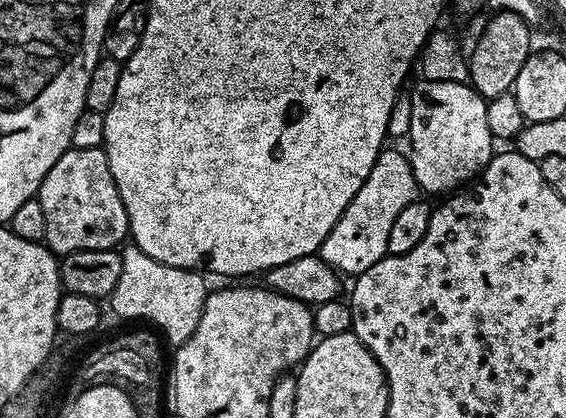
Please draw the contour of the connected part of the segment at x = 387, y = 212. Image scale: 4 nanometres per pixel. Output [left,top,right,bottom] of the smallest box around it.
[318,147,420,275]

